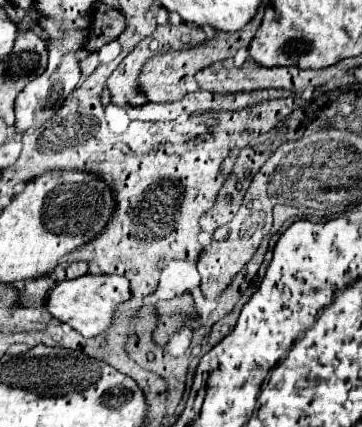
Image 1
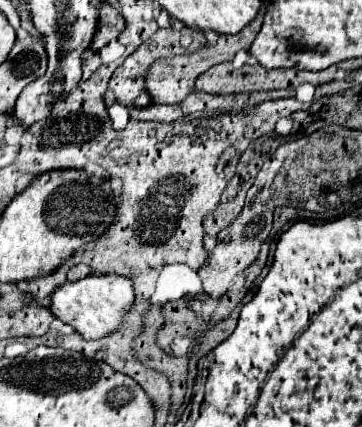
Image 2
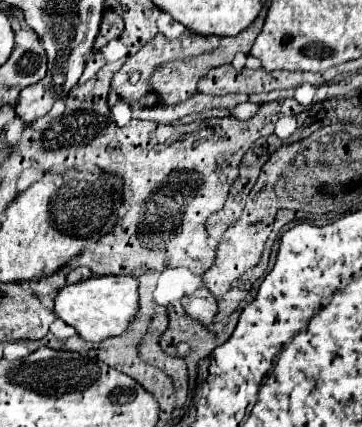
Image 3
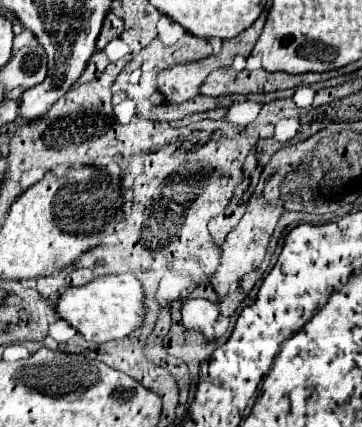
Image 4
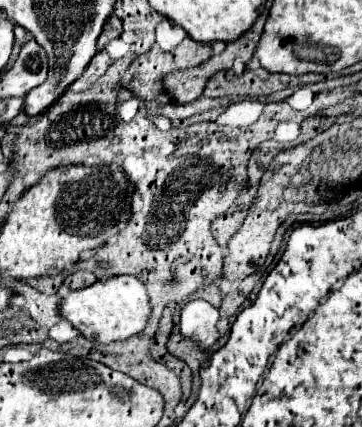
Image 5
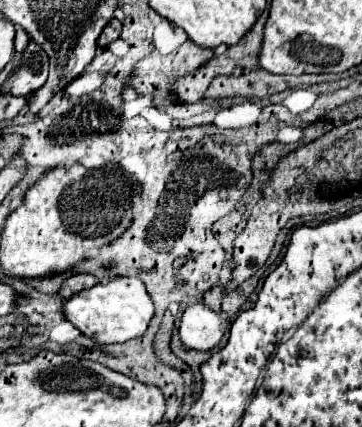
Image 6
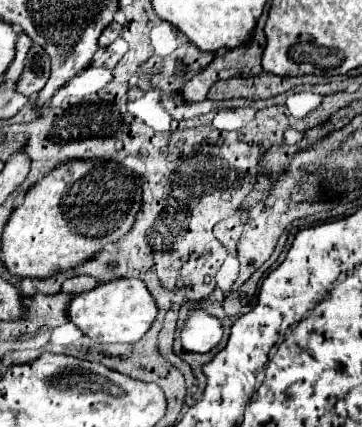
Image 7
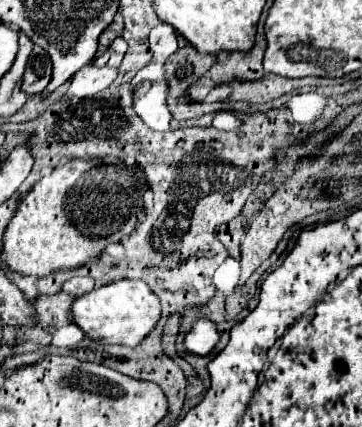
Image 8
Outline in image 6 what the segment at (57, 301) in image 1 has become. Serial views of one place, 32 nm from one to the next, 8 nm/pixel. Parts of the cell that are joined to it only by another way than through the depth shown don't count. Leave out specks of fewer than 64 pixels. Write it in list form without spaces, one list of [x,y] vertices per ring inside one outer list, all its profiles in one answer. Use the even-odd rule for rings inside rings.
[[[132,276],[110,278],[106,282],[98,282],[92,288],[80,290],[64,300],[62,310],[66,320],[70,320],[84,336],[100,344],[114,344],[140,338],[146,332],[150,318],[154,316],[154,304],[146,292],[146,286]]]

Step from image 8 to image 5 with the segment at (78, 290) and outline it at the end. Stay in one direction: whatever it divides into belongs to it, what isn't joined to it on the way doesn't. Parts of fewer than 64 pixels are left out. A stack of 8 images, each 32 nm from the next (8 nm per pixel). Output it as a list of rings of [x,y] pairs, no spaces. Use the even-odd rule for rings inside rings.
[[[78,270],[78,272],[72,272],[70,276],[66,276],[64,282],[70,290],[78,290],[78,288],[90,286],[94,280],[96,280],[96,276],[90,270]]]

